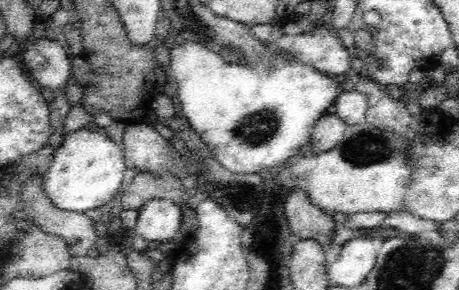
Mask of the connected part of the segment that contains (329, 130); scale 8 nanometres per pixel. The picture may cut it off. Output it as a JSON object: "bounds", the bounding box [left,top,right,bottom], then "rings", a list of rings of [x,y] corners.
{"bounds":[310,110,347,155],"rings":[[[332,110],[321,116],[311,132],[310,150],[314,155],[322,154],[338,146],[344,136],[347,124]]]}

